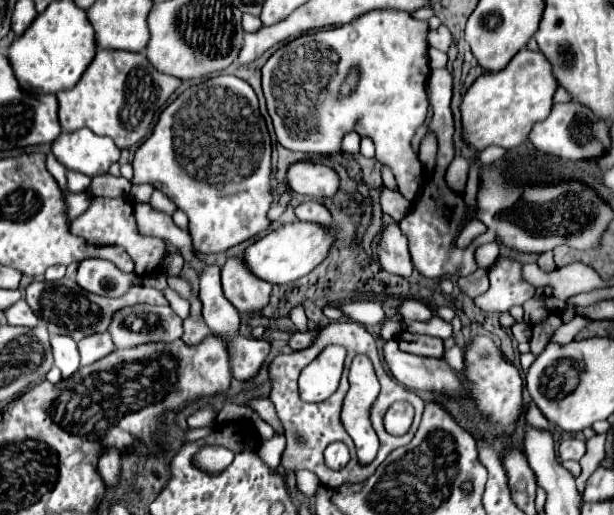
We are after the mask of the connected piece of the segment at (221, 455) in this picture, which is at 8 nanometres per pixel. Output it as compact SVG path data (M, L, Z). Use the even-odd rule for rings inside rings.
M203 445L193 455L193 465L209 475L217 475L225 471L233 461L233 451L219 447L219 445Z

